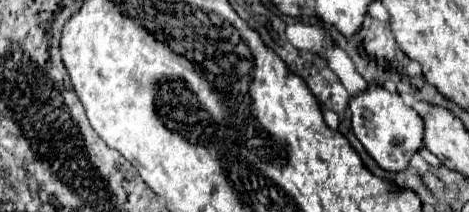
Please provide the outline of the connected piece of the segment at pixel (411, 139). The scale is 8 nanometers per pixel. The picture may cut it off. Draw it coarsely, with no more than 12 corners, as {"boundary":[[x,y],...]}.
{"boundary":[[398,93],[352,97],[354,135],[384,171],[424,147],[424,121]]}

